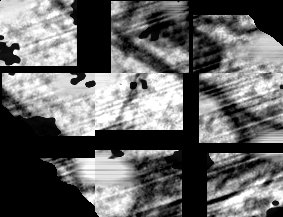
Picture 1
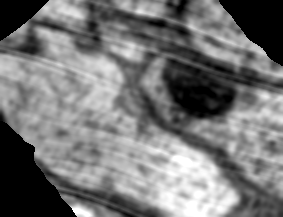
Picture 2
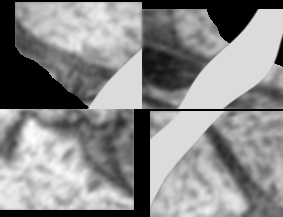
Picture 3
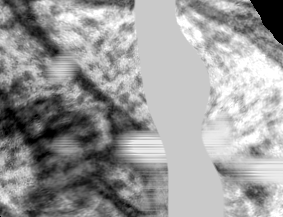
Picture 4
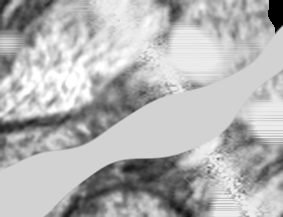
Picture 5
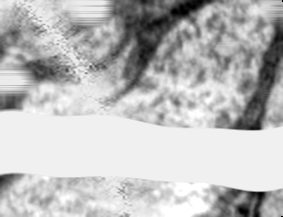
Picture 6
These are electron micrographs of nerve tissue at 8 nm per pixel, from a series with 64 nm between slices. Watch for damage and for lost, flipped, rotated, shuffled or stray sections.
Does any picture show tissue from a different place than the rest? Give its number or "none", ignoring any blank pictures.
none

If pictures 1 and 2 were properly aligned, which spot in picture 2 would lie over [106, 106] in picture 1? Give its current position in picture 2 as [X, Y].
[99, 153]

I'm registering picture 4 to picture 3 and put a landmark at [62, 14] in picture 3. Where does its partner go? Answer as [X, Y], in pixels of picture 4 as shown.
[249, 85]

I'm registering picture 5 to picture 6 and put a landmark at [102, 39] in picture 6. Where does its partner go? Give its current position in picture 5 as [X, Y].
[179, 160]

